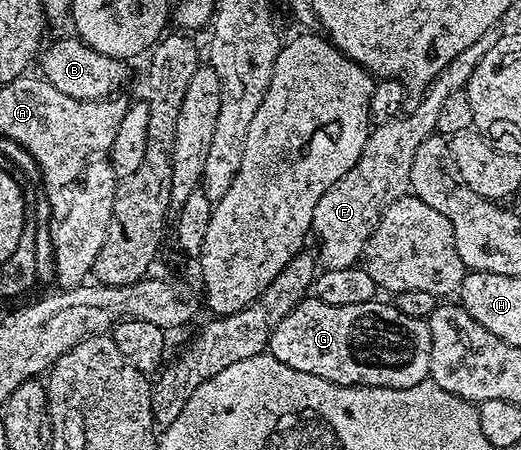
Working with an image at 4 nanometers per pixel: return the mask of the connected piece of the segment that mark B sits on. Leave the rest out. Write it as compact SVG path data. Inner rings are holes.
M70 34L66 40L57 40L40 53L40 75L55 90L67 94L76 100L106 100L108 96L120 93L121 87L129 80L129 64L123 60L116 60L107 54L99 54L91 50L76 35Z

